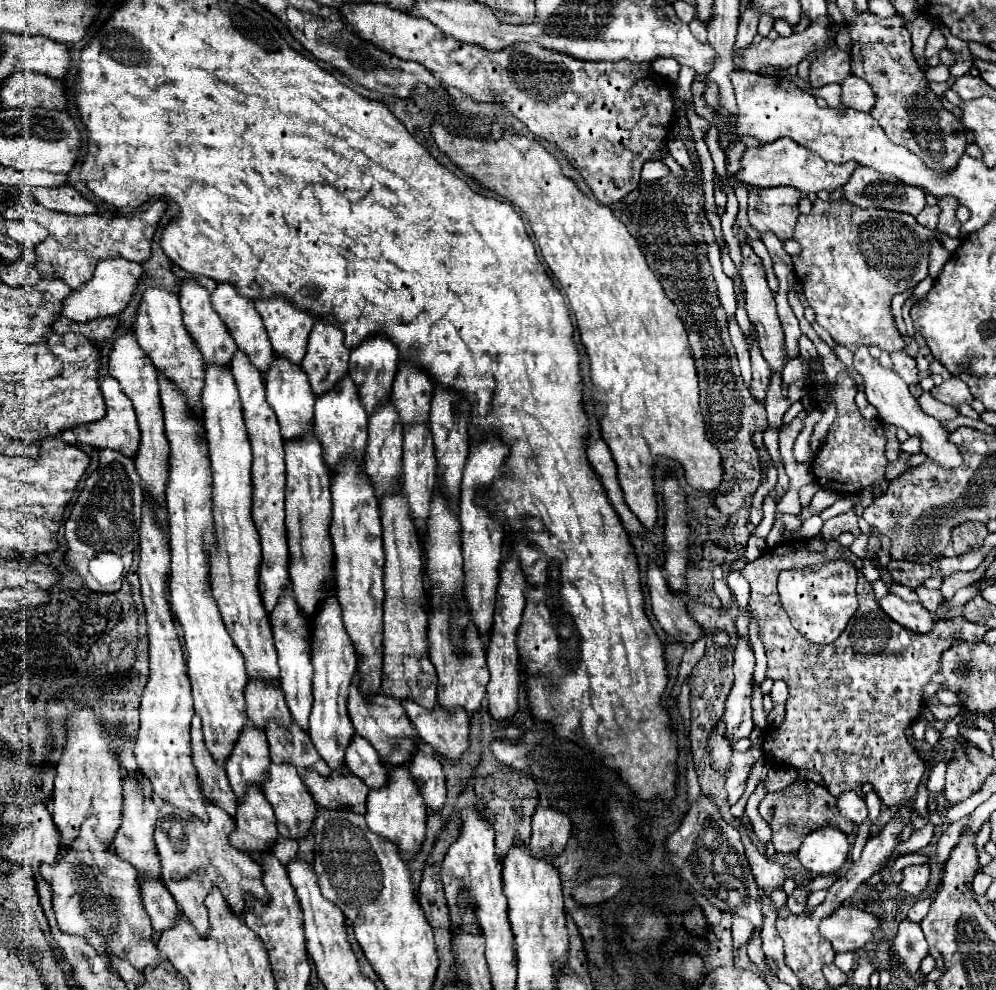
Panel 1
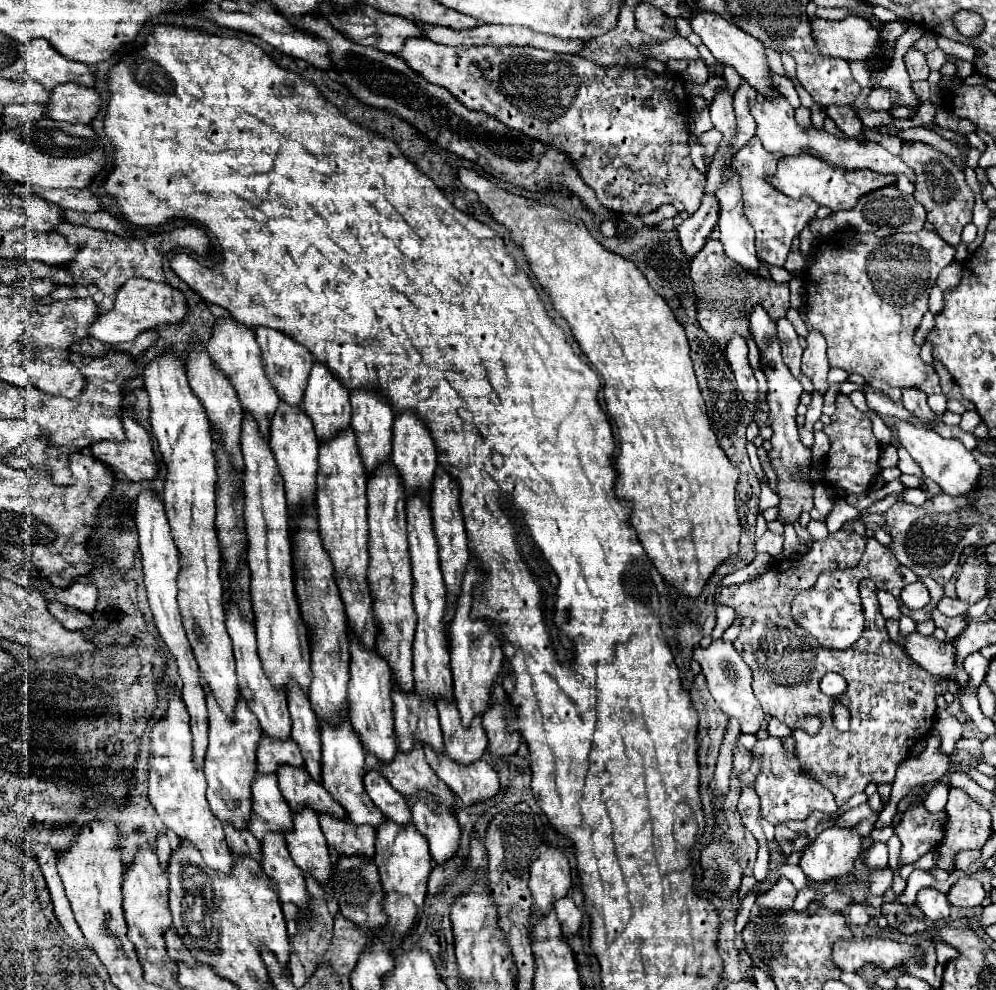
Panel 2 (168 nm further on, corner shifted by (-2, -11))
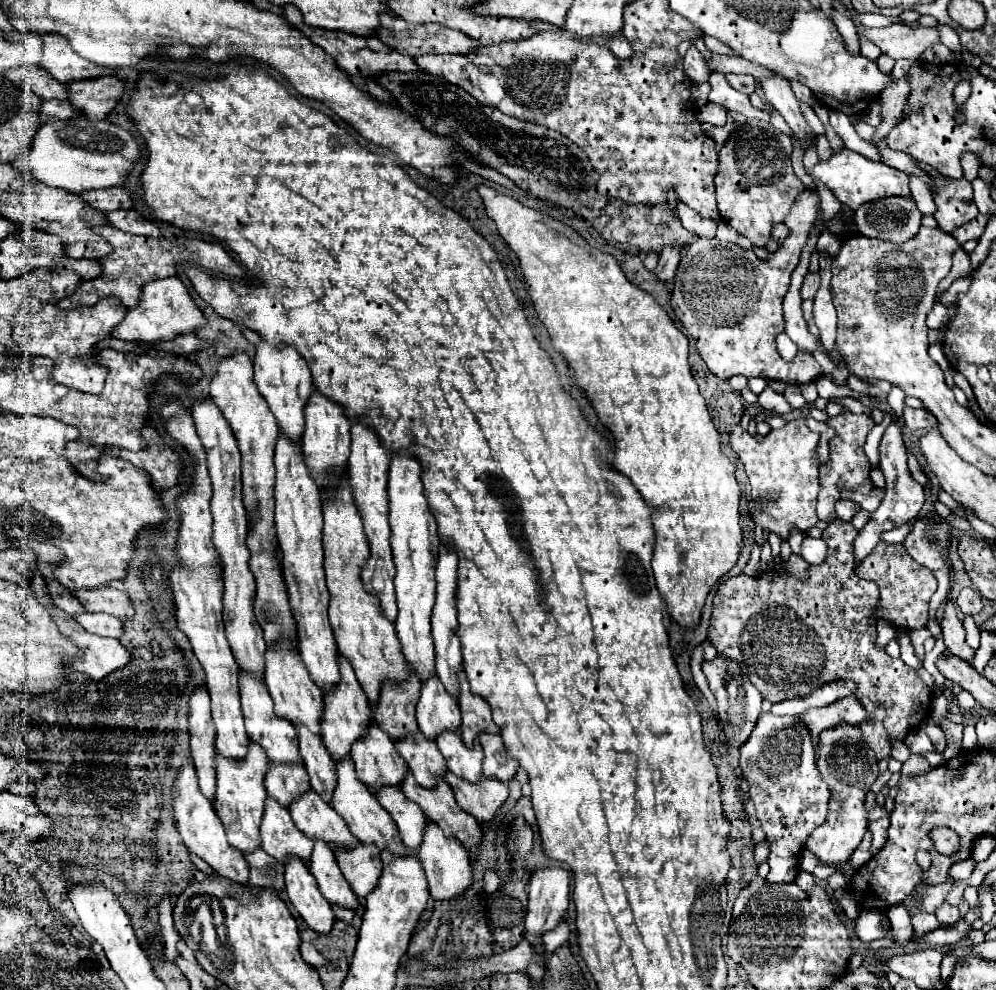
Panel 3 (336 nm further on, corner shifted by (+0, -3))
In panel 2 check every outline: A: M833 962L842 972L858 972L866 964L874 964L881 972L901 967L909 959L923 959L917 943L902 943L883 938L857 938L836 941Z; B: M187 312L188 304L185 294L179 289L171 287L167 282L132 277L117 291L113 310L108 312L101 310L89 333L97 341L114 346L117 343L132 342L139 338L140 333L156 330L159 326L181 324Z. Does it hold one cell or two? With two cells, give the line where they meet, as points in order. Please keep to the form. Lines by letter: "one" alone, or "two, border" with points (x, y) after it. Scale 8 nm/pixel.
A: one
B: one

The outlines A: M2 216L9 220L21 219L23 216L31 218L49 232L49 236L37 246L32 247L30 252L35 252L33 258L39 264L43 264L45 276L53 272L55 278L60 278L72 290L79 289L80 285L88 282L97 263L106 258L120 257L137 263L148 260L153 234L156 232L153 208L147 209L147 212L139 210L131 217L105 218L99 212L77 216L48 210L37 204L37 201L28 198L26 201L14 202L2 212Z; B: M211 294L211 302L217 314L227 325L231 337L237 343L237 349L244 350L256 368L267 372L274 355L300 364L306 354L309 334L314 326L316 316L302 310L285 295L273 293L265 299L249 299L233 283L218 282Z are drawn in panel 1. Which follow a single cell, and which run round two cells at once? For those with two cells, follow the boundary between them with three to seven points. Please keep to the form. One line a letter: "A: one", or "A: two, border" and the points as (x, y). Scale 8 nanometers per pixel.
A: one
B: two, border (254, 300), (254, 308), (266, 329), (274, 354)

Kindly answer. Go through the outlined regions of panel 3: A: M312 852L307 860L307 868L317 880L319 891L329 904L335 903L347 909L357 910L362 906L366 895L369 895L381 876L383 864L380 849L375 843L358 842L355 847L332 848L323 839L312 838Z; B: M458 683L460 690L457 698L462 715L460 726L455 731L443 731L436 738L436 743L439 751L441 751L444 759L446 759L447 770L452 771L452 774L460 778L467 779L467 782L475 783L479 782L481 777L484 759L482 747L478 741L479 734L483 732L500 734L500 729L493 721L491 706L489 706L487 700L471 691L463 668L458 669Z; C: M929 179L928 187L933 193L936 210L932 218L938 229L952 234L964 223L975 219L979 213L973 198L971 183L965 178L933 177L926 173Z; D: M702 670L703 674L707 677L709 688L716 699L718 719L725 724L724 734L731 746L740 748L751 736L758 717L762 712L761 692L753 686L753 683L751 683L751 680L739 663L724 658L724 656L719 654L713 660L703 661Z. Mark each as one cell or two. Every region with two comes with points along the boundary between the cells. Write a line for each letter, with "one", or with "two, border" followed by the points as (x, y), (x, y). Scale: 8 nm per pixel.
A: two, border (334, 848), (333, 853), (338, 869), (350, 889), (361, 902)
B: two, border (458, 730), (459, 736), (468, 746), (477, 739)
C: one
D: one

